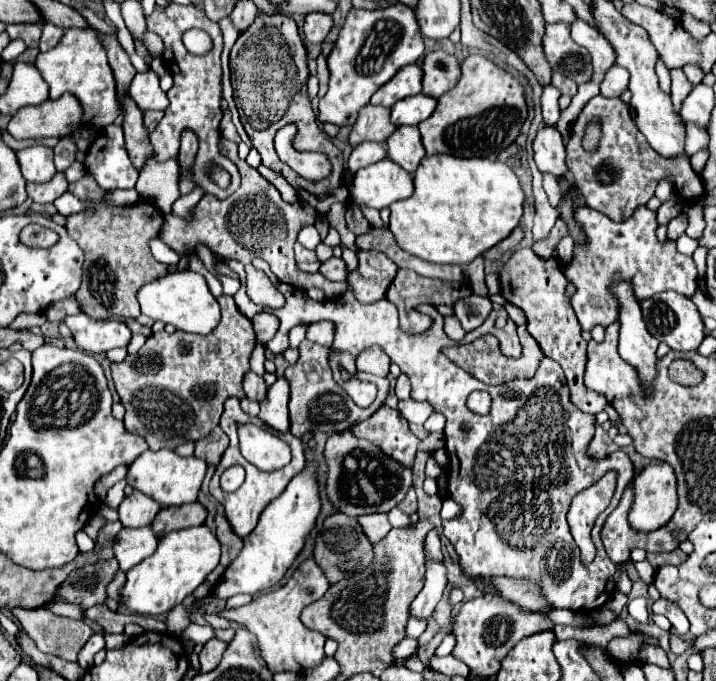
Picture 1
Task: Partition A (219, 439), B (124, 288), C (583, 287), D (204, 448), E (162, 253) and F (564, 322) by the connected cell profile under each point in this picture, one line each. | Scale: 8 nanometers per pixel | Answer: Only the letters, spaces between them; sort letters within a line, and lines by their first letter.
A D
B
C
E
F

